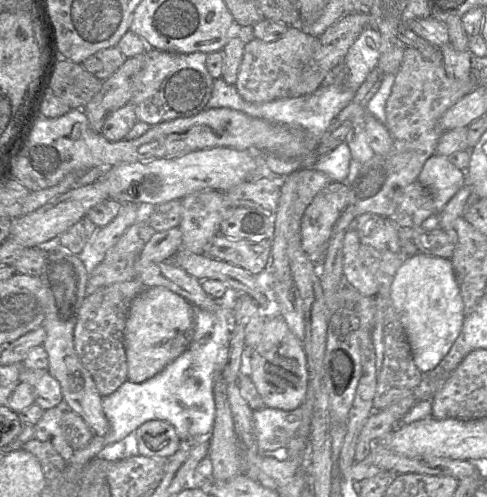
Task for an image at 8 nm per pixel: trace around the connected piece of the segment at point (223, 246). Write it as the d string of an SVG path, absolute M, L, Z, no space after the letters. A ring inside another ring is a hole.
M218 234L206 245L204 255L239 266L252 274L258 274L269 263L271 247L271 238L254 241L249 238L231 239Z

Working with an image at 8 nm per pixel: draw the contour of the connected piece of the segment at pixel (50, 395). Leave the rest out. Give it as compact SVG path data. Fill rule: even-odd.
M22 366L19 367L19 381L32 386L35 394L35 404L42 410L54 408L63 402L60 385L49 374L48 370L32 370Z

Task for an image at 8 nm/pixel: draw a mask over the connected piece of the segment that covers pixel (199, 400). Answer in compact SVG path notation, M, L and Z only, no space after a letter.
M229 289L218 299L214 311L194 307L193 337L188 348L163 370L141 383L125 381L113 393L102 397L102 410L110 429L105 436L94 435L89 444L74 450L66 464L84 465L96 457L106 445L123 440L148 420L163 420L171 424L181 441L203 440L210 436L215 423L213 381L226 364L229 347L229 323L233 316L237 291Z

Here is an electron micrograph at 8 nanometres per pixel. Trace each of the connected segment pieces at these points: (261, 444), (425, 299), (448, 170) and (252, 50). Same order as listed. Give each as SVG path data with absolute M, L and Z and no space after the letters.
M276 408L253 410L258 450L261 453L284 448L294 436L302 421L302 410Z
M417 253L398 269L391 297L405 329L415 364L422 373L434 369L459 337L464 323L464 304L450 259Z
M434 154L423 165L418 181L432 196L439 213L464 186L467 176L464 171L455 167L447 156Z
M289 26L283 37L273 42L250 39L245 43L234 85L238 93L250 103L265 103L291 97L291 90L298 82L303 66L312 58L318 42L318 37L308 34L300 26Z

